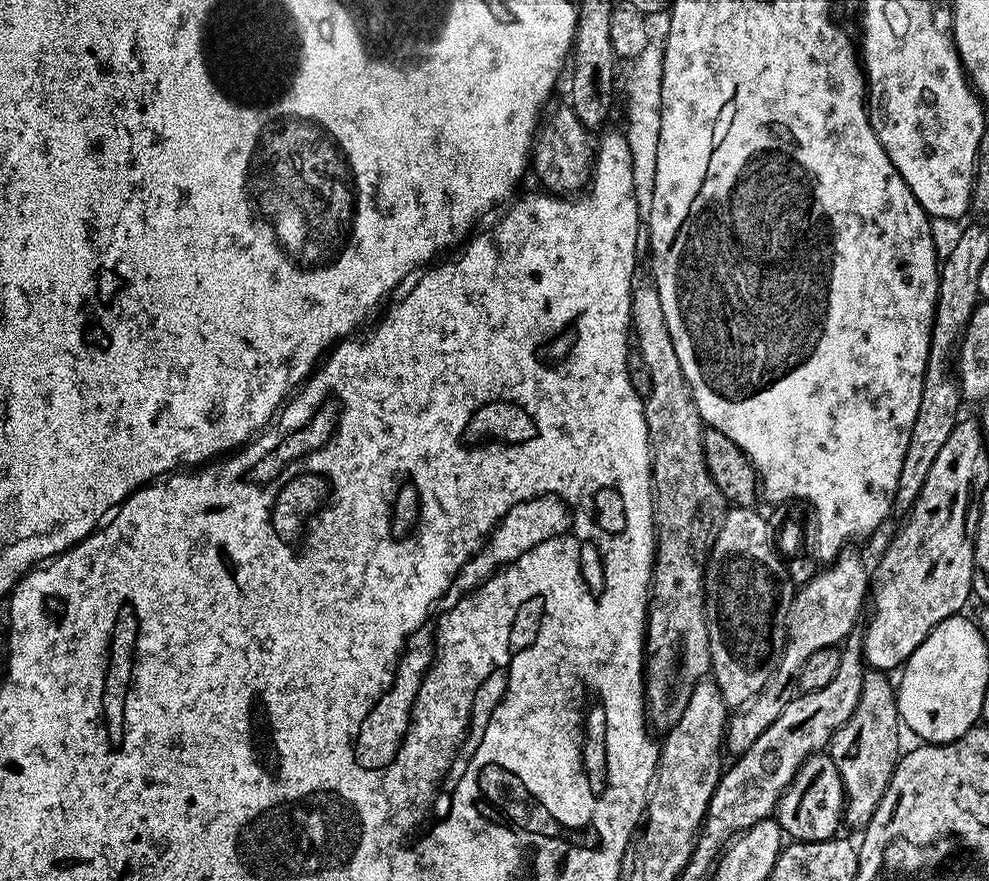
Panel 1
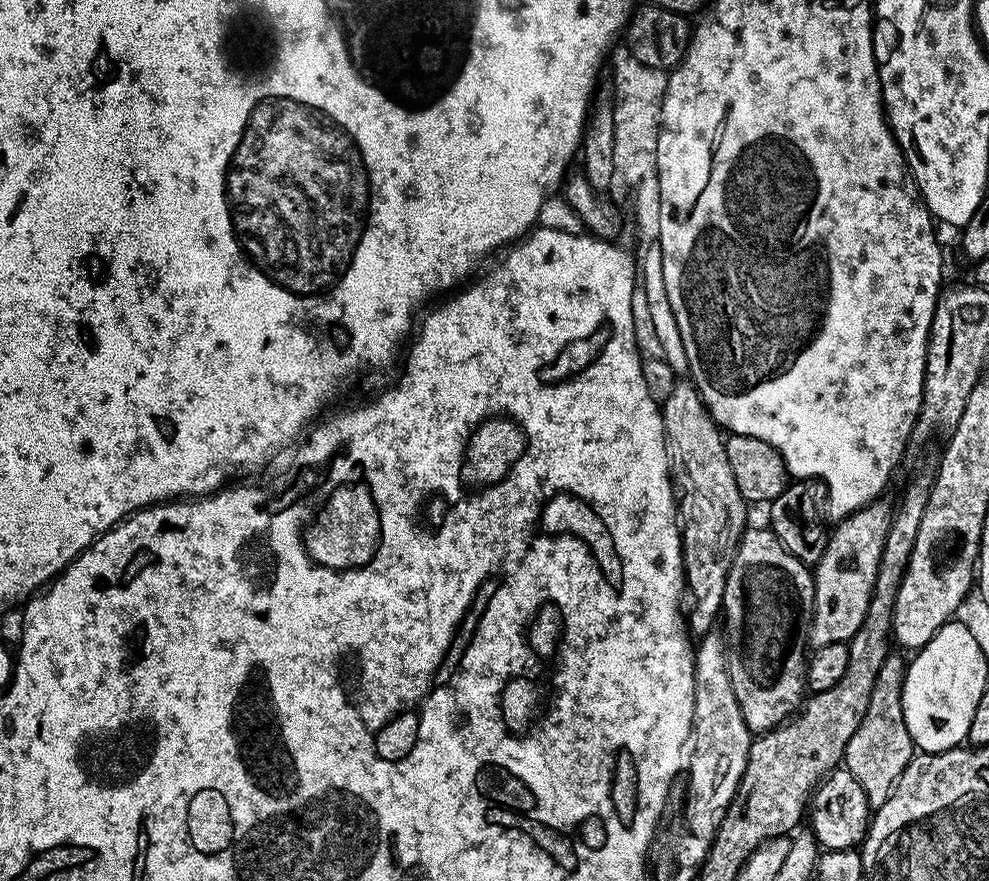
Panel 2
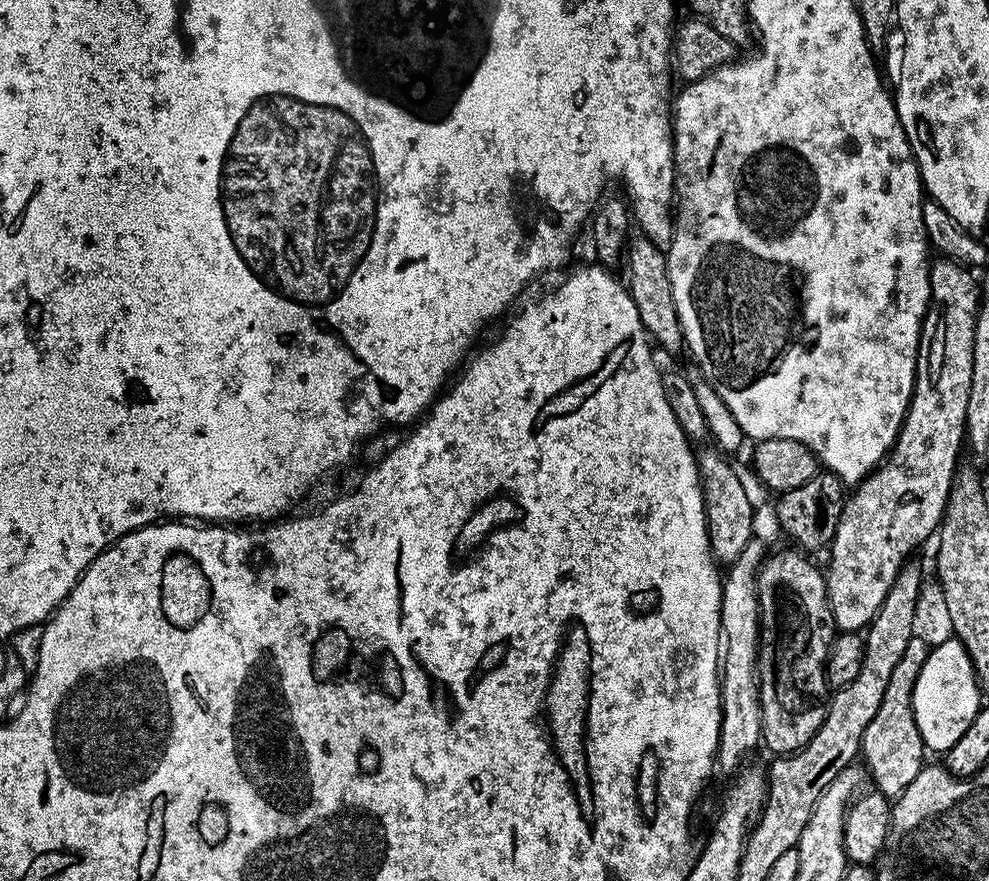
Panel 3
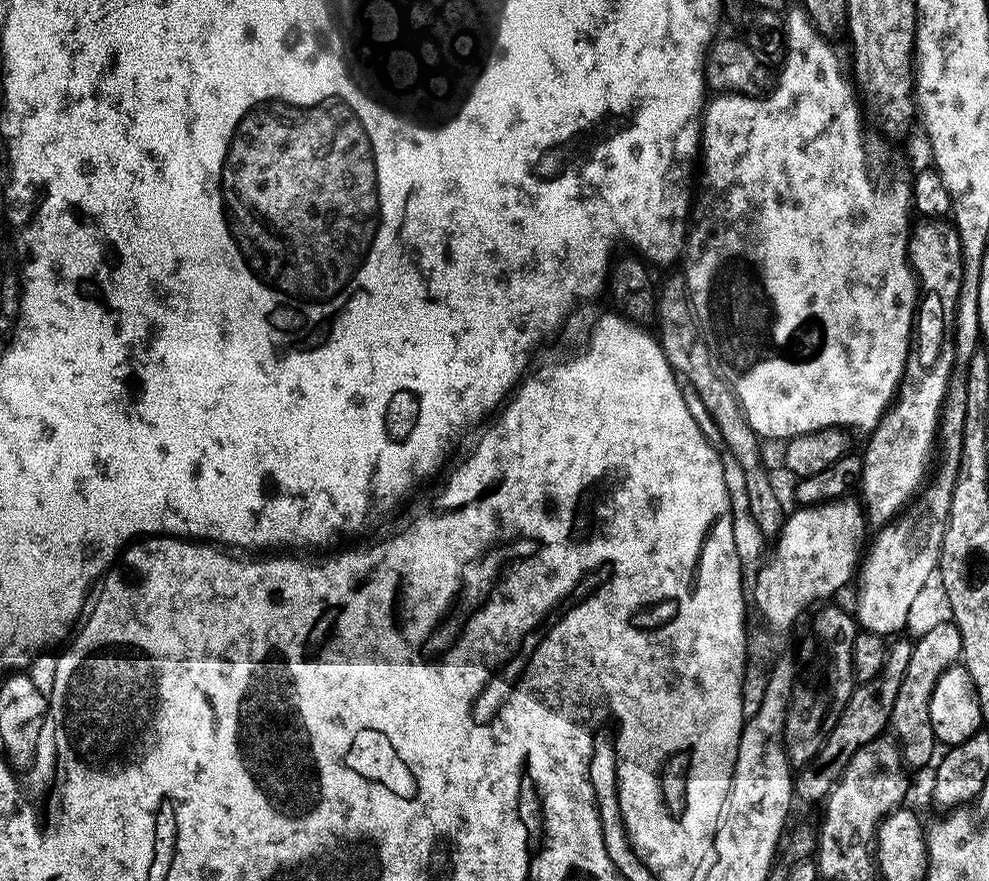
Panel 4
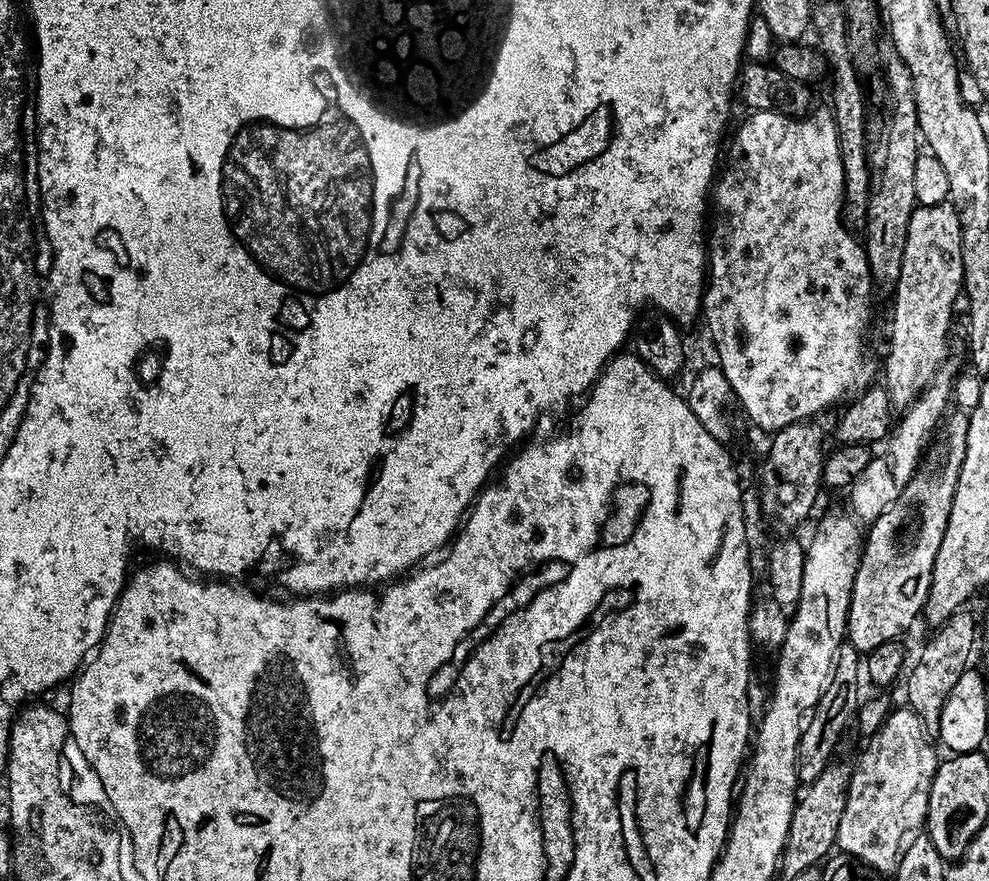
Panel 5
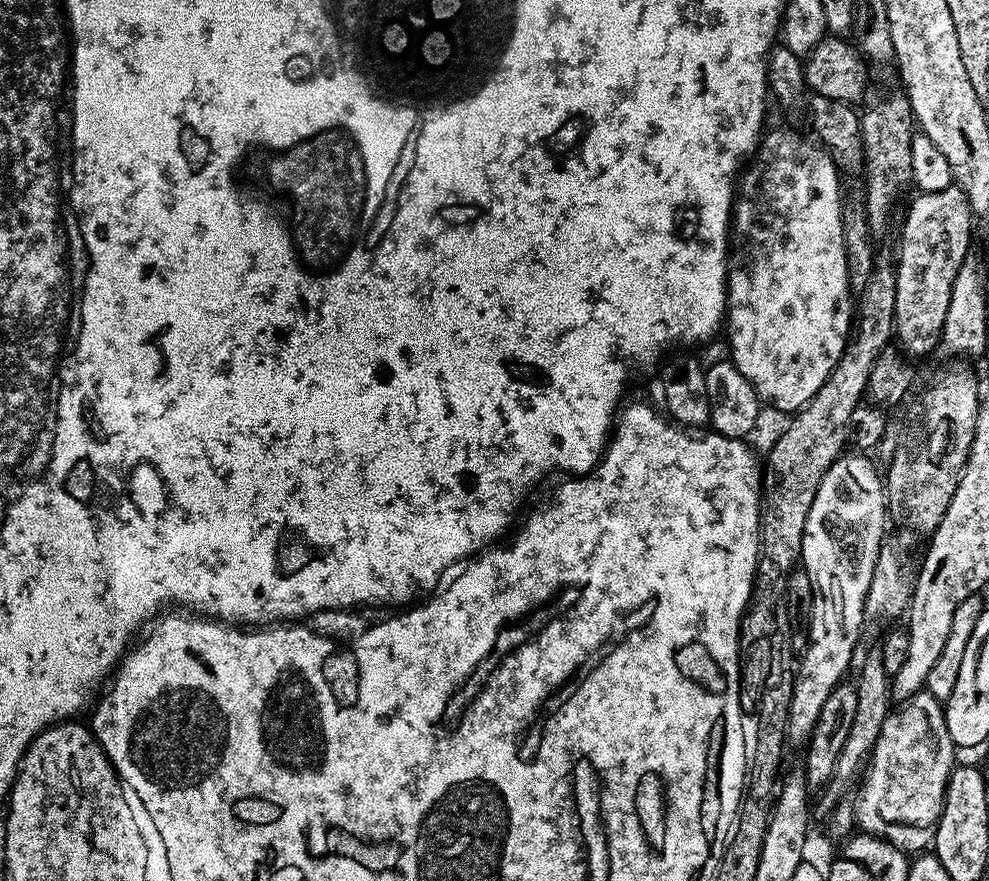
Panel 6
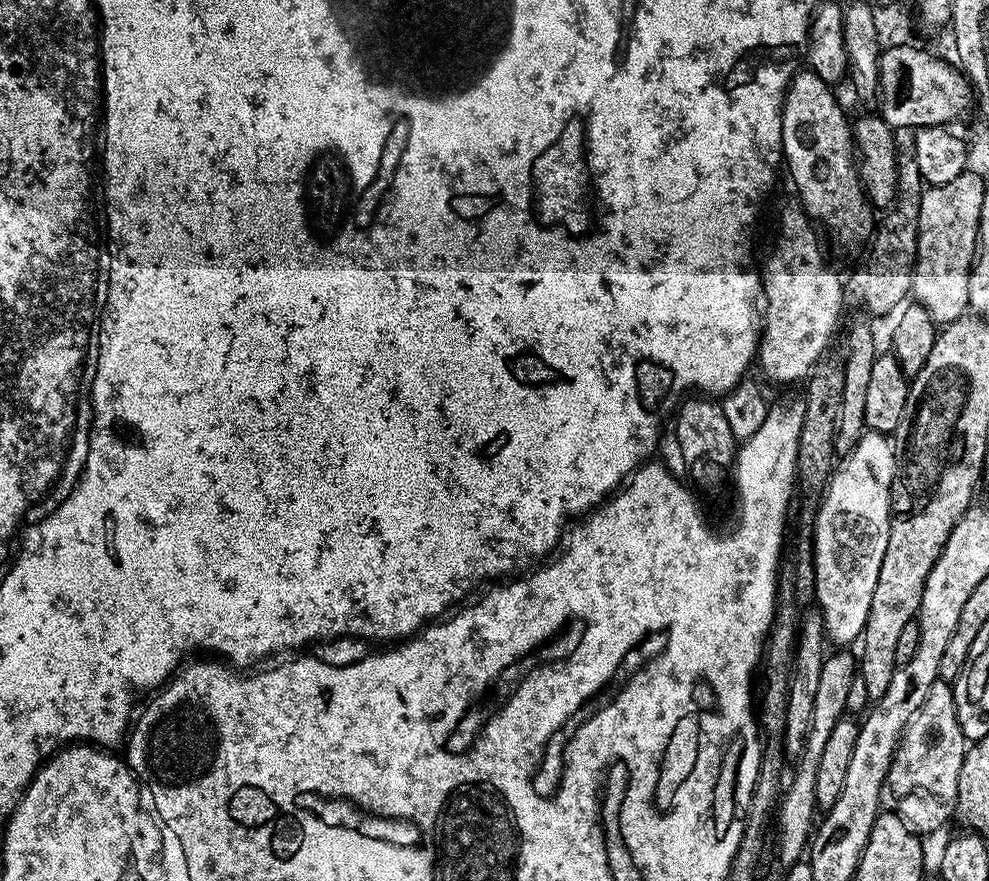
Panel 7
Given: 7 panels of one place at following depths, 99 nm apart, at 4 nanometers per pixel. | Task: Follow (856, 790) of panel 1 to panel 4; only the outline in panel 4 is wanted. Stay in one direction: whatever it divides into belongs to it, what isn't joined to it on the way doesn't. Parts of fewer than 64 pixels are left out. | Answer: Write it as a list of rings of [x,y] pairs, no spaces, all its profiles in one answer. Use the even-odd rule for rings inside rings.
[[[945,622],[927,630],[926,634],[915,637],[914,644],[912,653],[906,656],[904,677],[898,686],[898,696],[894,698],[890,721],[891,735],[898,741],[903,763],[909,769],[924,768],[928,763],[933,763],[932,751],[938,748],[938,741],[932,733],[932,723],[928,717],[928,699],[940,674],[960,660],[962,638],[955,624]]]

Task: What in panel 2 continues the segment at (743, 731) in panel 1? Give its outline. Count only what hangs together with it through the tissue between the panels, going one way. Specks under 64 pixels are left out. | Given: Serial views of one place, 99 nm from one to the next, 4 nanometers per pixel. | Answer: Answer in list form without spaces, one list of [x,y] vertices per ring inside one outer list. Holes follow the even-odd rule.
[[[883,499],[875,500],[831,529],[826,550],[814,565],[814,610],[812,626],[808,630],[808,643],[812,648],[851,640],[858,626],[862,626],[862,618],[866,618],[866,608],[870,606],[878,578],[878,564],[882,562],[882,548],[886,546],[886,534],[892,521],[893,509],[884,503]]]

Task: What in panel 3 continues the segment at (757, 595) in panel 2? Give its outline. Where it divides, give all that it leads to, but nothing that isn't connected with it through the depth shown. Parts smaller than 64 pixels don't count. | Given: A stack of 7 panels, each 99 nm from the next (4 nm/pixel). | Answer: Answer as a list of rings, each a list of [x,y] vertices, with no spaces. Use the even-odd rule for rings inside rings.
[[[799,551],[792,552],[776,552],[767,557],[761,563],[760,570],[756,574],[756,591],[758,593],[758,607],[760,609],[760,618],[758,621],[758,651],[756,653],[756,683],[760,689],[760,738],[763,747],[768,747],[770,751],[776,752],[777,757],[790,756],[799,748],[804,748],[806,742],[810,742],[810,738],[814,738],[814,734],[818,734],[818,730],[824,721],[824,715],[828,712],[828,702],[830,699],[830,689],[828,686],[828,651],[832,645],[834,635],[834,625],[832,622],[832,607],[828,601],[828,581],[825,573],[820,572],[811,564],[807,555],[801,554]]]

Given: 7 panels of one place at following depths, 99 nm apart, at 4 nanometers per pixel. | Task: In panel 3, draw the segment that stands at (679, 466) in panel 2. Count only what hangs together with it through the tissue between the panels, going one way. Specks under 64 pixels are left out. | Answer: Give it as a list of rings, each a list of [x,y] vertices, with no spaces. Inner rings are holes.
[[[719,451],[700,452],[700,483],[704,490],[704,513],[708,519],[708,537],[712,543],[712,555],[721,565],[731,565],[742,554],[748,541],[753,539],[752,500],[740,481],[740,476],[724,461]]]

